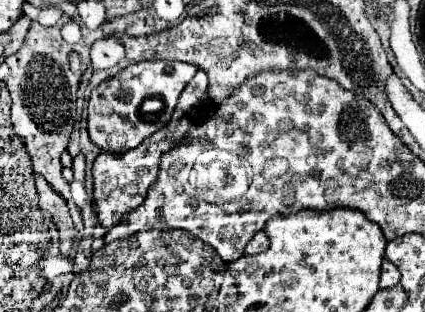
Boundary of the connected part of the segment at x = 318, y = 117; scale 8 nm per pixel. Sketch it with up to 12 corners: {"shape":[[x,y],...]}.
{"shape":[[251,77],[103,243],[167,225],[225,261],[279,213],[365,213],[409,157],[379,109]]}

